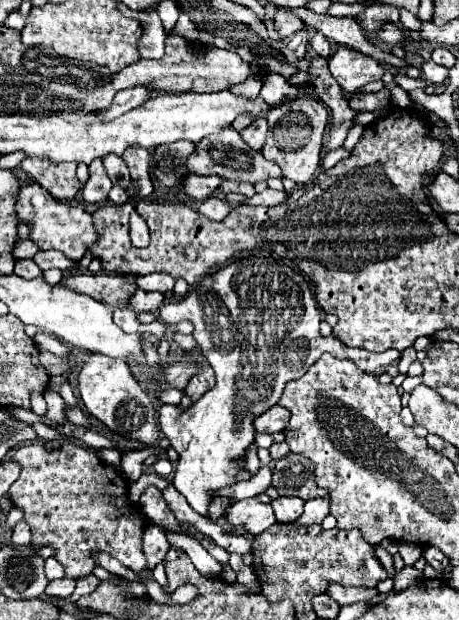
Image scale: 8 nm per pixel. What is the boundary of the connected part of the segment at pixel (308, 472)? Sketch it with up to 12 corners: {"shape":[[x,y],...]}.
{"shape":[[301,454],[273,462],[281,496],[327,496],[315,484],[313,462]]}

